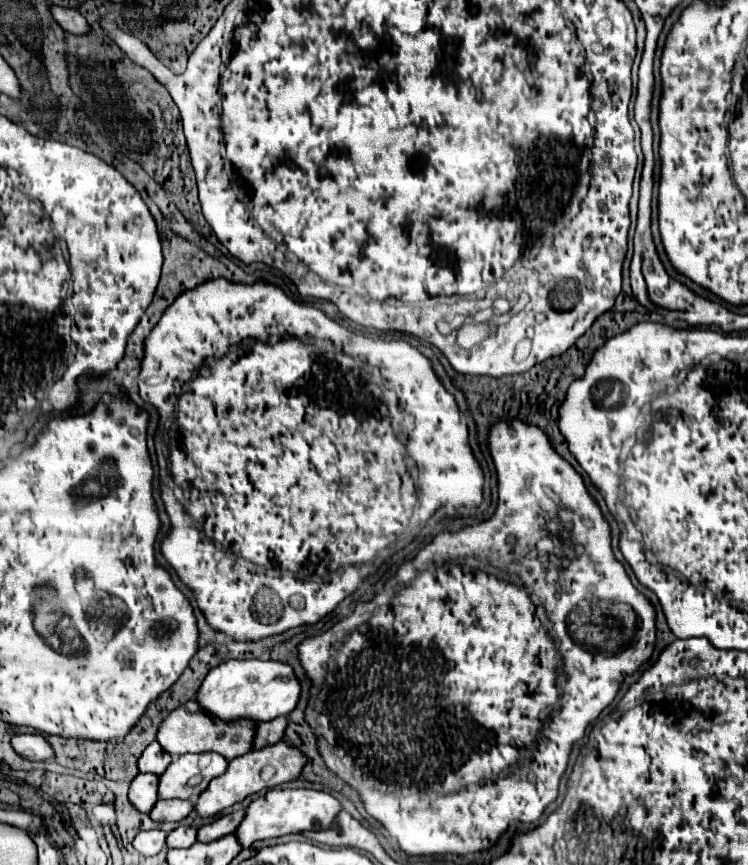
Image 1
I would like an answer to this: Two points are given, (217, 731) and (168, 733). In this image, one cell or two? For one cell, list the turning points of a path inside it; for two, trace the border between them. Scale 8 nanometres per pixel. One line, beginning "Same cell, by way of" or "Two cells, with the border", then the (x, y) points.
Same cell, by way of (192, 738)

